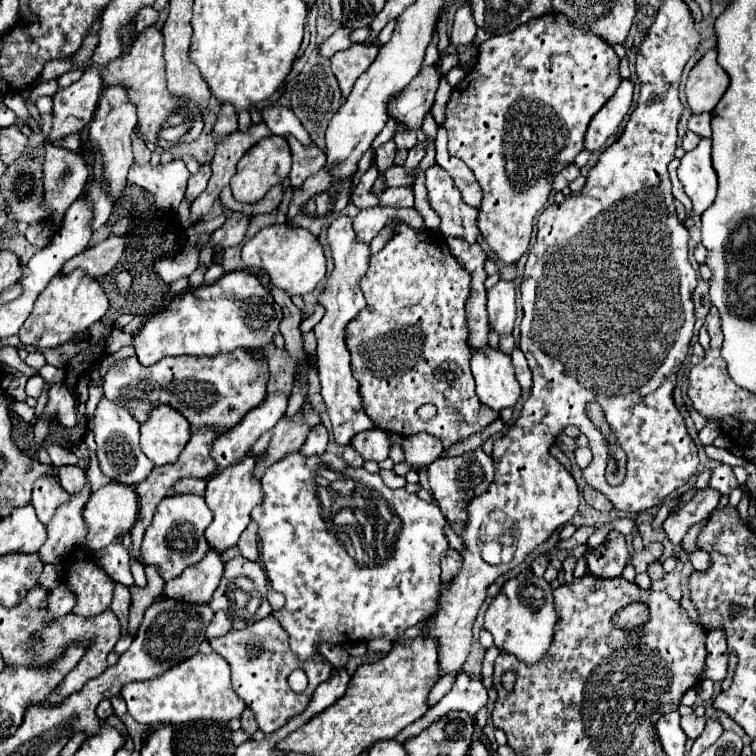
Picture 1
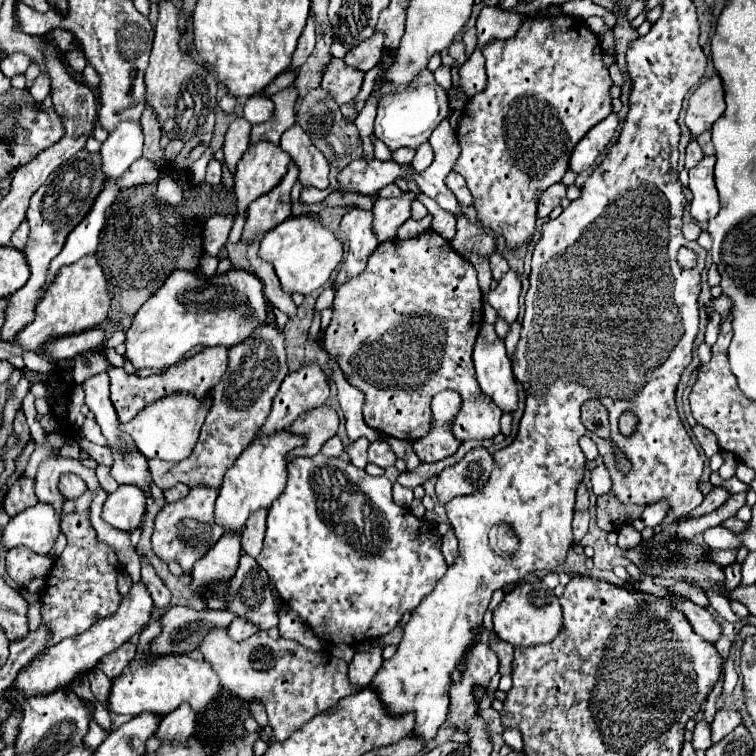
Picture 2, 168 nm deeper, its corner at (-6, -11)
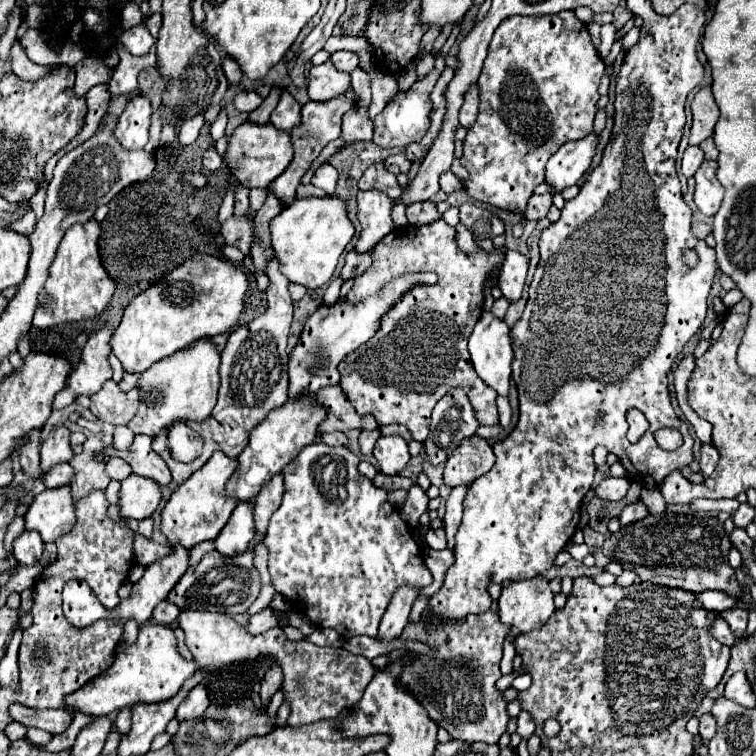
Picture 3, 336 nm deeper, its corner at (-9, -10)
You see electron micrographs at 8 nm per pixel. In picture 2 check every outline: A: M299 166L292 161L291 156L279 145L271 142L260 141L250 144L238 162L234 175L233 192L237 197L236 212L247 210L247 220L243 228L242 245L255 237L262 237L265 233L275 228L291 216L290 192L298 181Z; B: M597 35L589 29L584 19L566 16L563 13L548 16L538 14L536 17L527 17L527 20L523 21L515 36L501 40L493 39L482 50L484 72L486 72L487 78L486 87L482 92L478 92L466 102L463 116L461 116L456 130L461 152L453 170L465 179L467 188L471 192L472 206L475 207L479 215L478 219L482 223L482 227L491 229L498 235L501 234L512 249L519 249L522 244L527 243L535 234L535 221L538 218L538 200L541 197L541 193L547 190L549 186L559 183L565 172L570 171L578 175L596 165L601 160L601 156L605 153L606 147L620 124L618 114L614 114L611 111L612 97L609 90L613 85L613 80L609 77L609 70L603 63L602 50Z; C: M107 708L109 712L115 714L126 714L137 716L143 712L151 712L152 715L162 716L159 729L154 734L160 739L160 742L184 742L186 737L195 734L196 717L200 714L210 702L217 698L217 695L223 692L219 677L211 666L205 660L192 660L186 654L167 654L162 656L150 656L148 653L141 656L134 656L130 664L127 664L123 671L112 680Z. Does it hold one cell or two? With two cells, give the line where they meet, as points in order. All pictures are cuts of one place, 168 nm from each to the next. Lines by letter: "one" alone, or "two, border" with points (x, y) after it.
A: two, border (292, 161), (278, 182), (256, 198), (246, 209)
B: two, border (611, 113), (601, 119), (572, 148), (567, 161), (568, 170)
C: two, border (196, 714), (190, 705), (183, 701), (162, 717)

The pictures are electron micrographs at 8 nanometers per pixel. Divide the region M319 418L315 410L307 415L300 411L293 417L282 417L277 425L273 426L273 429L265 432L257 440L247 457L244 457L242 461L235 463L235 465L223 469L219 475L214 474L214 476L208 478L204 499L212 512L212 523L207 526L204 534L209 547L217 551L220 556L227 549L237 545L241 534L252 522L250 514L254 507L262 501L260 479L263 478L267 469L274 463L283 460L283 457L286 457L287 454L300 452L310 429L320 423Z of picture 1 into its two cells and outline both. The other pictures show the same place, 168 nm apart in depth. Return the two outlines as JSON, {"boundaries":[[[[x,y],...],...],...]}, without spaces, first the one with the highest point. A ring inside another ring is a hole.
{"boundaries":[[[[315,410],[307,415],[300,411],[293,417],[282,417],[273,429],[265,432],[250,449],[250,455],[256,459],[254,478],[260,480],[271,465],[287,454],[300,452],[310,429],[320,423],[319,418]]],[[[247,454],[242,461],[223,469],[219,475],[208,478],[204,493],[205,502],[212,512],[212,523],[207,526],[204,534],[211,549],[223,555],[227,549],[235,547],[245,528],[252,522],[251,512],[262,501],[262,485],[254,478],[256,459]]]]}

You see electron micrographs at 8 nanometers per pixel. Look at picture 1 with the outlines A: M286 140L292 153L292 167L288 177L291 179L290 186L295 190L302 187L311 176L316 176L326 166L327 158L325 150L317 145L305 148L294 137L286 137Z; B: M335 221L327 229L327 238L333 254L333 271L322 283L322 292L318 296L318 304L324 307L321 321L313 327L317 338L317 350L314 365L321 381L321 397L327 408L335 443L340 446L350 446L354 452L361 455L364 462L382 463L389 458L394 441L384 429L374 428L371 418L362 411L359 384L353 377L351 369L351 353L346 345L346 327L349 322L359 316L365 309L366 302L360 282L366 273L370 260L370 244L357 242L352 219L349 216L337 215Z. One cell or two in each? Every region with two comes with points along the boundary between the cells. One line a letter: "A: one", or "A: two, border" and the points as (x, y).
A: one
B: two, border (373, 428), (358, 432), (348, 442), (349, 445)

